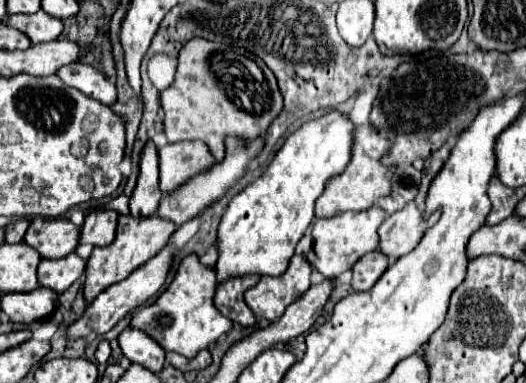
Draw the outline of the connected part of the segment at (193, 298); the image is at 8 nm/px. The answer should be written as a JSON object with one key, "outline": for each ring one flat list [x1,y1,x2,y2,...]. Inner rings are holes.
{"outline":[[192,252,182,258,174,280,158,296,158,300,146,308,140,308,134,316,130,326,144,330,152,336,164,350,178,352,186,358,194,358,198,350,208,348,210,342,216,342,220,334,226,334,232,328,232,320,224,318,214,306,214,288,216,288,216,270,204,266,198,256]]}

